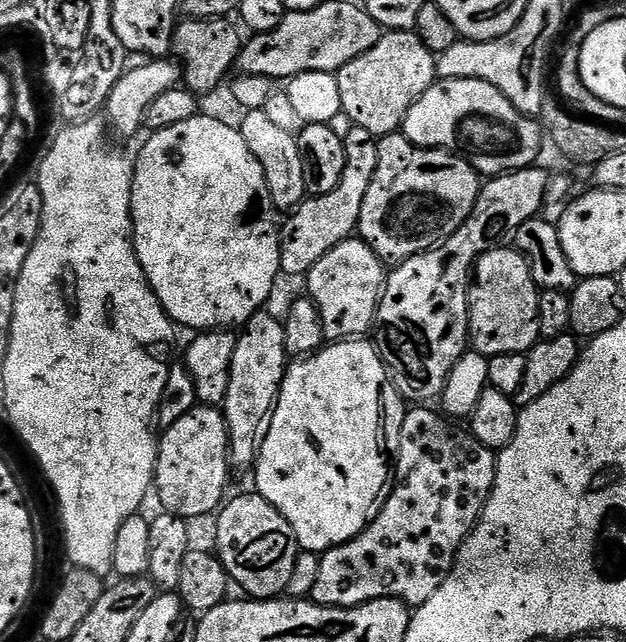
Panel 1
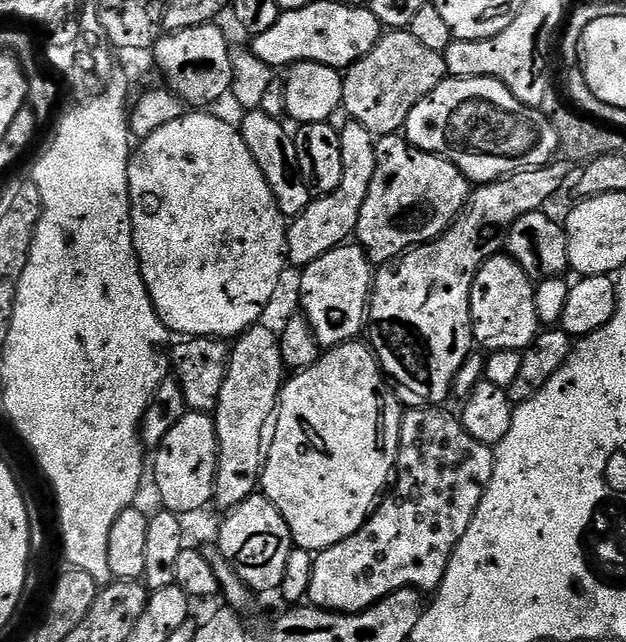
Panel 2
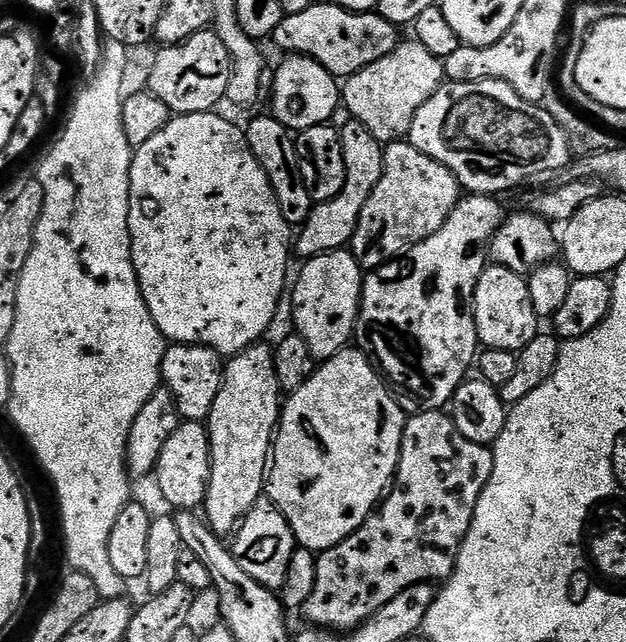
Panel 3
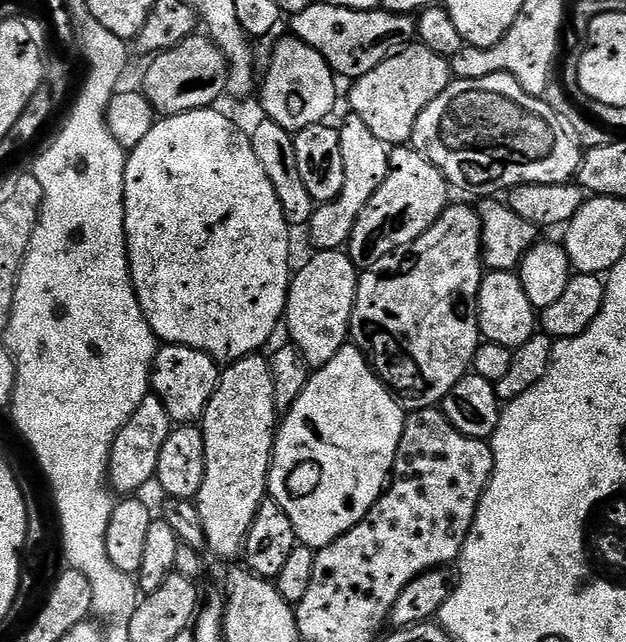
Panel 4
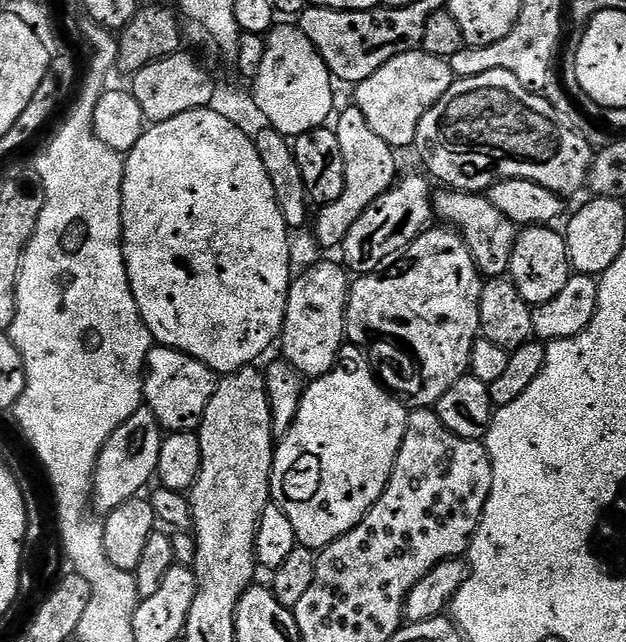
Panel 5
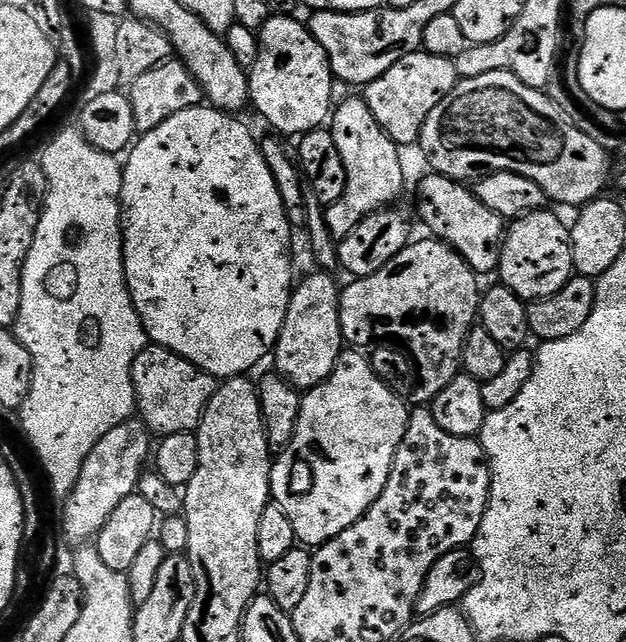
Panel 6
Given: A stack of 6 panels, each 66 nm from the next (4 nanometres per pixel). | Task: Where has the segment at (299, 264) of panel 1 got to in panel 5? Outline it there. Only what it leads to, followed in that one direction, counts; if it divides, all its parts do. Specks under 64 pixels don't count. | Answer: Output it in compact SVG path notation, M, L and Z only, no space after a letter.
M348 106L348 109L337 115L334 120L334 131L338 138L338 146L342 149L342 162L346 162L346 186L342 194L334 202L323 205L320 212L315 213L314 228L316 224L316 240L324 248L339 249L343 245L346 234L358 218L379 196L386 194L392 189L393 184L398 179L396 173L397 153L378 134L374 134L373 128L366 122L362 110L354 106Z

